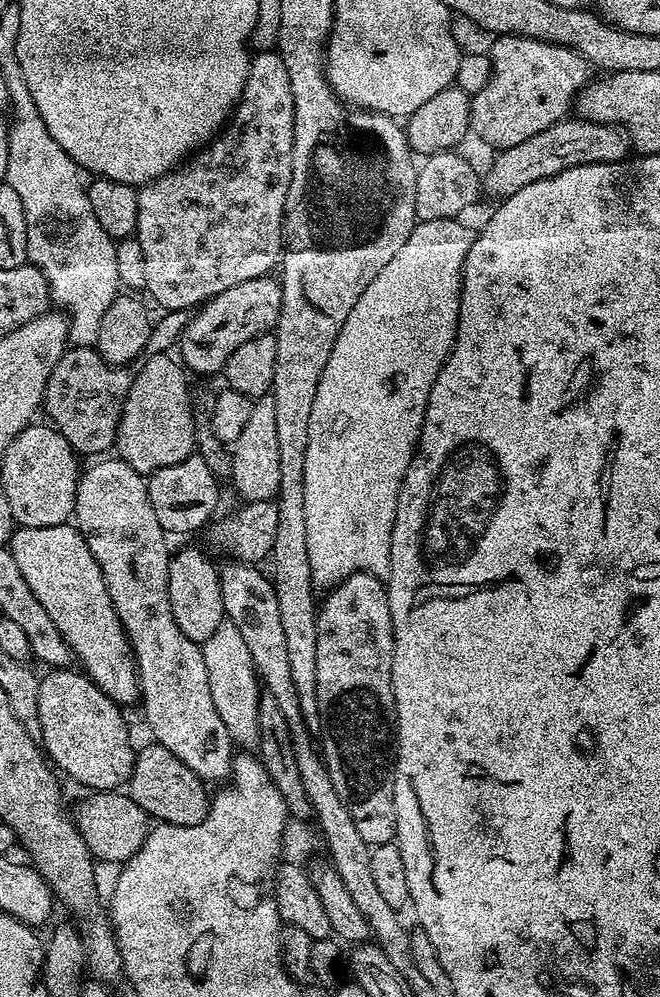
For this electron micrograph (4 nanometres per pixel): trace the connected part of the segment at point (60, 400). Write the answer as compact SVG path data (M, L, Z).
M73 348L65 351L64 357L54 366L50 378L44 387L44 402L42 405L43 415L50 421L52 427L57 428L70 442L72 451L81 457L100 458L113 451L116 443L116 431L120 415L126 402L126 394L130 394L132 385L133 369L128 366L118 364L107 364L100 357L100 353L95 348Z

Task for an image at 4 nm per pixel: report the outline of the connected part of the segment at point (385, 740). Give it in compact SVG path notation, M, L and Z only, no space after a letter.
M355 572L336 585L319 605L317 620L317 704L323 724L322 757L334 778L338 798L346 802L354 827L369 846L390 844L396 839L394 810L394 774L396 773L396 703L392 689L392 615L388 589L379 575Z

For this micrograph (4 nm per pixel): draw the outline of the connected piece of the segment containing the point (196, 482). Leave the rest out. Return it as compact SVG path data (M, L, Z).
M200 454L187 456L182 462L174 466L166 466L147 477L150 506L154 506L158 526L162 526L165 534L196 532L200 527L203 529L217 515L220 484L216 480L219 480L217 473L212 471L207 459Z

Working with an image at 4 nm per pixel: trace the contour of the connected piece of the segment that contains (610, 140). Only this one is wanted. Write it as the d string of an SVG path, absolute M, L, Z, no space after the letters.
M565 118L534 134L534 138L518 142L518 146L497 151L496 161L489 166L488 173L483 173L482 188L495 198L507 198L518 194L522 186L530 186L530 182L542 182L542 178L562 174L562 170L574 166L621 163L627 152L630 152L630 141L617 125Z

